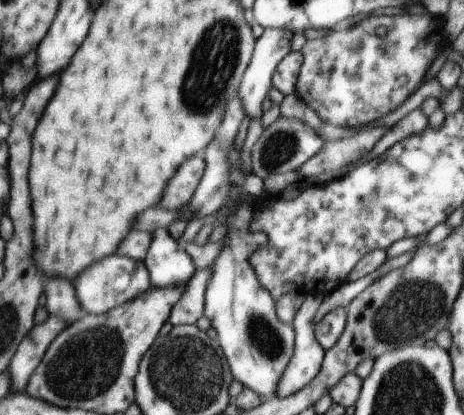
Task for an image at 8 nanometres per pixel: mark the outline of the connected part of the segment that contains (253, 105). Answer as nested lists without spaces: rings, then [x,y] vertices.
[[[265,28],[255,42],[254,57],[246,67],[239,86],[239,101],[250,121],[262,115],[261,103],[272,87],[272,73],[277,63],[291,51],[292,34],[285,29]]]

